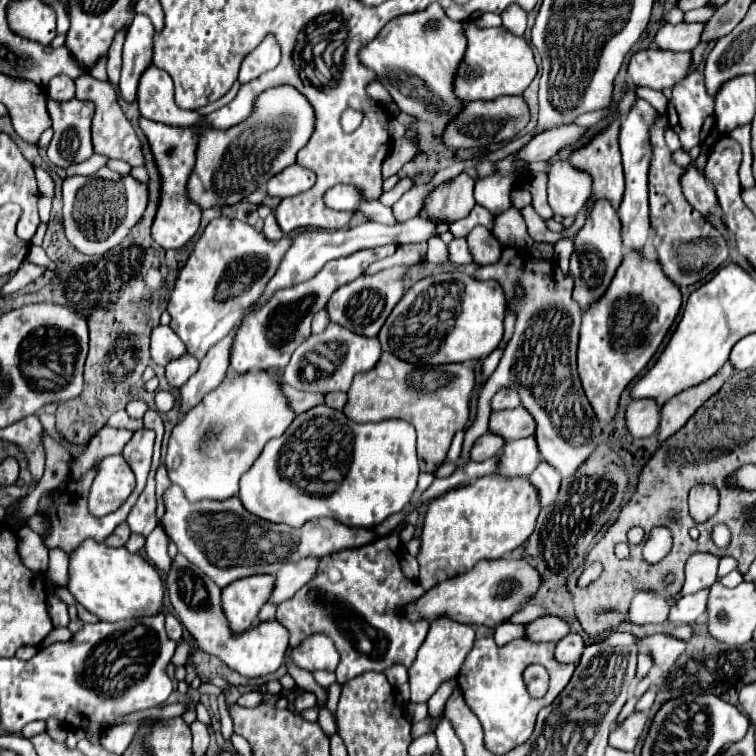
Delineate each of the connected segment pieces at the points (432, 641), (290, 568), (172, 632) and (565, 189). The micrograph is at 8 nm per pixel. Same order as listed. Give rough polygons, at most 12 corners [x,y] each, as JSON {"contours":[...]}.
{"contours":[[[432,621],[408,669],[410,701],[426,703],[458,675],[474,629]],[[318,557],[292,561],[276,573],[268,603],[280,605],[314,577]],[[166,615],[166,631],[172,641],[182,639],[182,623]],[[568,161],[548,167],[548,203],[574,217],[592,193],[590,173]]]}

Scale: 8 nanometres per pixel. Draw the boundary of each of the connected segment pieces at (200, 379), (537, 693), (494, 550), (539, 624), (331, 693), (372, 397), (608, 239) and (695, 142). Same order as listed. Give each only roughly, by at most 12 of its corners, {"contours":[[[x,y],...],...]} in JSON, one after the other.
{"contours":[[[232,329],[180,387],[182,411],[198,405],[230,371]],[[530,665],[524,681],[532,697],[548,691],[548,673],[542,665]],[[486,475],[428,503],[420,585],[534,531],[528,479]],[[544,615],[526,623],[530,641],[558,641],[570,633],[560,617]],[[340,683],[328,687],[328,711],[336,717]],[[382,353],[342,411],[404,419],[422,469],[444,463],[466,427],[470,365],[424,367]],[[598,199],[574,237],[570,273],[584,309],[624,257],[622,223]],[[692,71],[674,85],[668,125],[682,149],[714,129],[714,97]]]}

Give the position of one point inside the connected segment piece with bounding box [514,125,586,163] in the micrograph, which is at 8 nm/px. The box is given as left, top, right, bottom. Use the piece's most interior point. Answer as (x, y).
(544, 146)

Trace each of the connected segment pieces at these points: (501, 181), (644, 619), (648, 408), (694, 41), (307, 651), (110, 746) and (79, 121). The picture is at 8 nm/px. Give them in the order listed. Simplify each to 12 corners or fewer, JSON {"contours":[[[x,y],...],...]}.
{"contours":[[[508,157],[498,173],[476,181],[476,203],[490,213],[512,207],[510,191],[520,183]],[[638,591],[628,621],[634,625],[662,623],[678,601]],[[650,399],[630,401],[626,429],[644,439],[658,429],[658,405]],[[704,23],[662,25],[654,43],[662,51],[692,51]],[[310,635],[292,649],[306,671],[334,671],[338,651],[326,635]],[[142,723],[116,725],[104,731],[102,747],[122,755]],[[54,101],[48,159],[70,167],[94,153],[94,103]]]}

